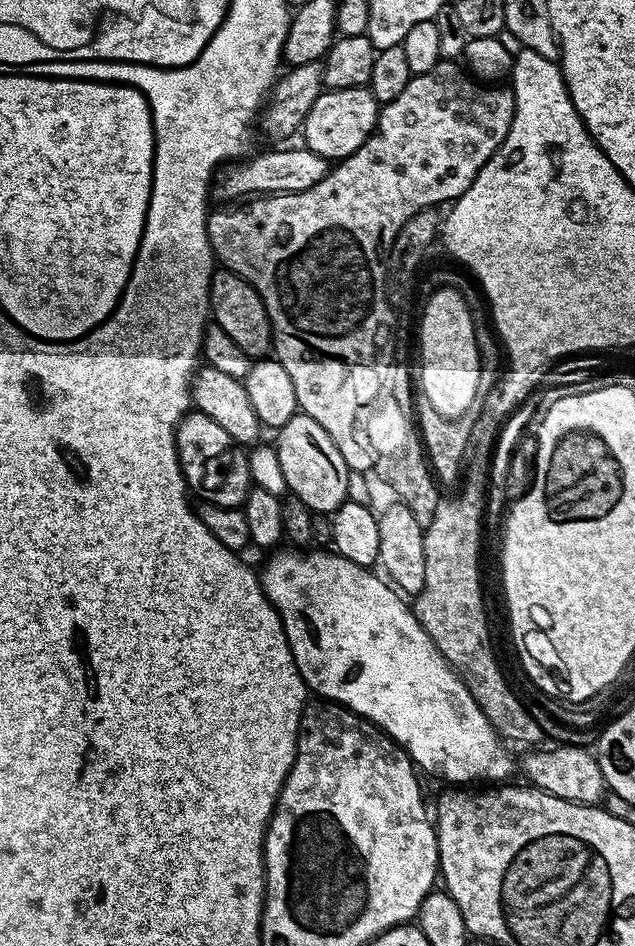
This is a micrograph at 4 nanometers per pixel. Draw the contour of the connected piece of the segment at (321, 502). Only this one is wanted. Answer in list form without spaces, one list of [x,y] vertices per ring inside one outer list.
[[[297,414],[286,422],[286,426],[278,429],[277,440],[274,440],[274,447],[278,454],[278,462],[282,462],[282,474],[286,474],[288,492],[297,496],[312,513],[331,514],[336,507],[348,499],[347,480],[349,470],[342,454],[338,454],[338,446],[314,422],[314,418],[303,414]]]

